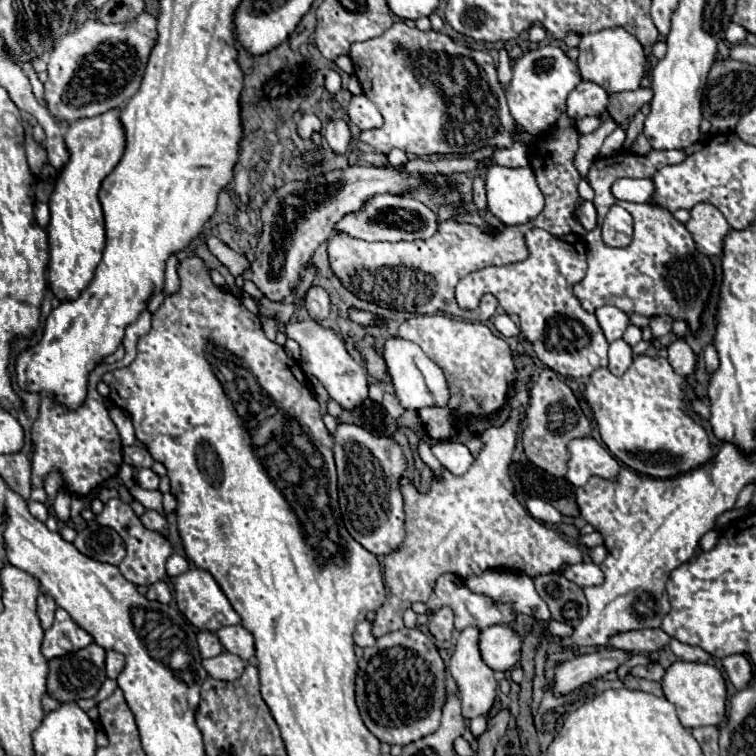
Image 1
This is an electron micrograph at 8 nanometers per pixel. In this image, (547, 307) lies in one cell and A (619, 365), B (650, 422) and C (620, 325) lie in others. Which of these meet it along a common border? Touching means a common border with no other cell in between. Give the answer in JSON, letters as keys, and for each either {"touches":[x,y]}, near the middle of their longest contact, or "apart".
{"A":{"touches":[607,356]},"B":{"touches":[595,370]},"C":{"touches":[601,329]}}

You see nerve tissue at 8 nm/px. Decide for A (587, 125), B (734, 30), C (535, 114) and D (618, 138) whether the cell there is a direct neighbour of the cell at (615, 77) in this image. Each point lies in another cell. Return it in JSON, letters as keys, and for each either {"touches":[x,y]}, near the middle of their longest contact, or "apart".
{"A":"apart","B":"apart","C":{"touches":[577,70]},"D":"apart"}

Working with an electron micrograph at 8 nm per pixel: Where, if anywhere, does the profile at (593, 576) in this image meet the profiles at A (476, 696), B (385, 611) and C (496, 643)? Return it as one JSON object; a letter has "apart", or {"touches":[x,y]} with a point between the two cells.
{"A":"apart","B":{"touches":[573,564]},"C":"apart"}

